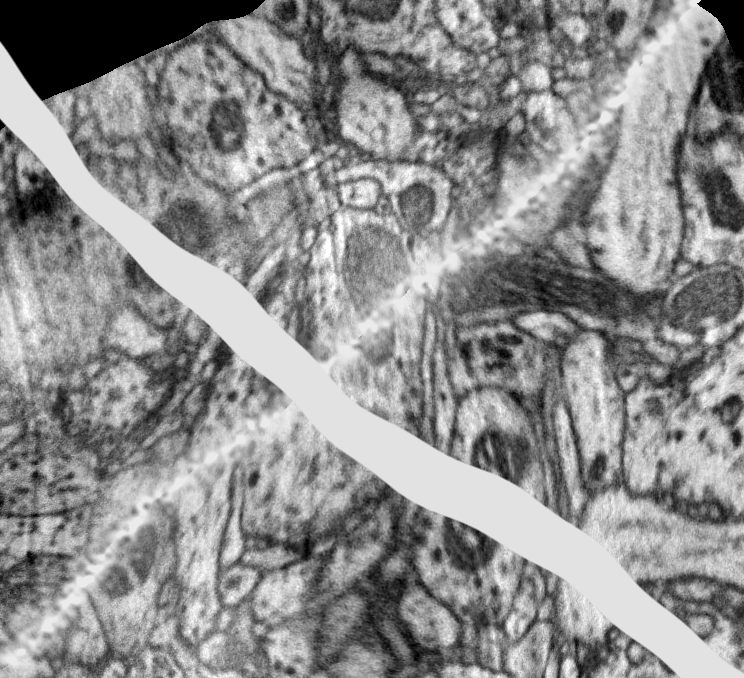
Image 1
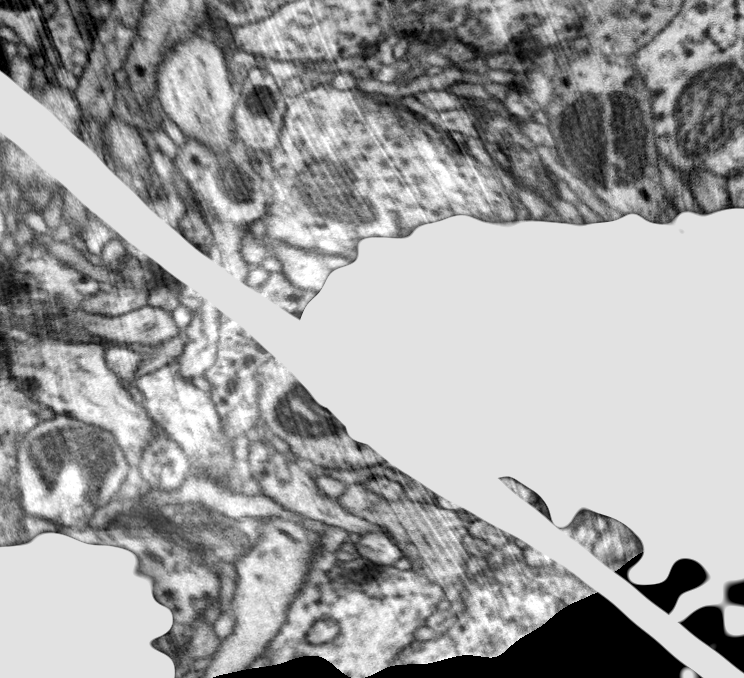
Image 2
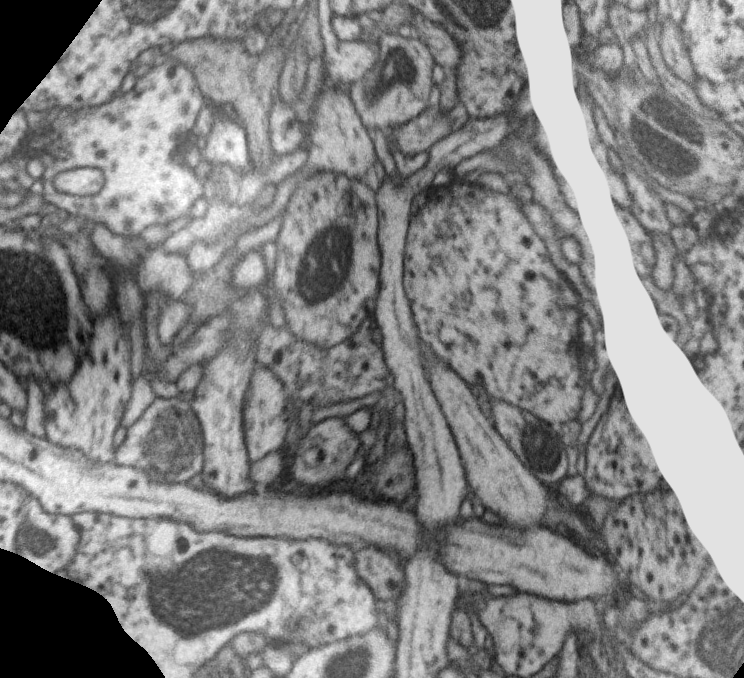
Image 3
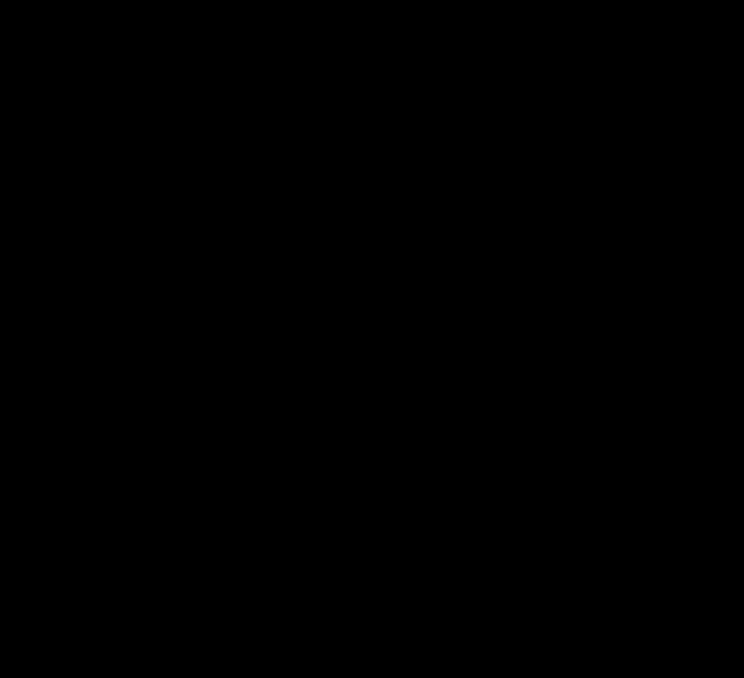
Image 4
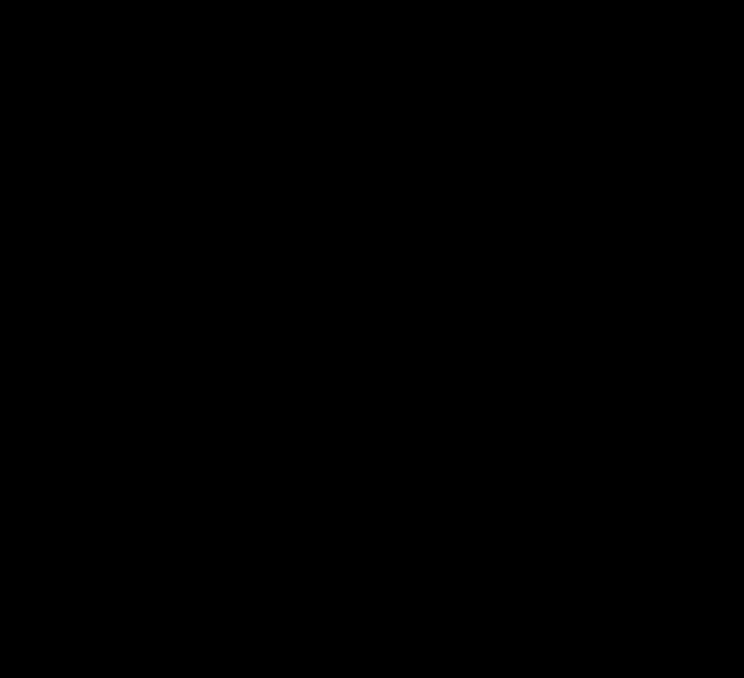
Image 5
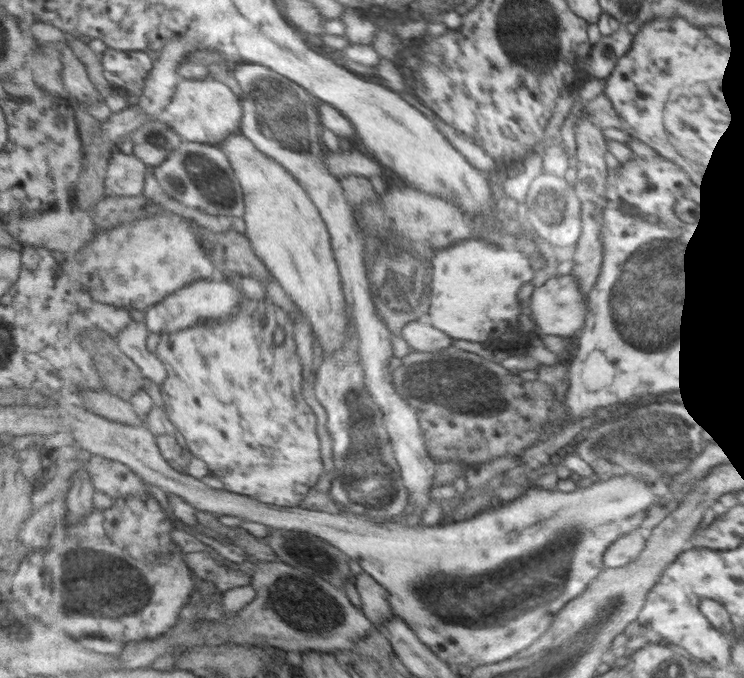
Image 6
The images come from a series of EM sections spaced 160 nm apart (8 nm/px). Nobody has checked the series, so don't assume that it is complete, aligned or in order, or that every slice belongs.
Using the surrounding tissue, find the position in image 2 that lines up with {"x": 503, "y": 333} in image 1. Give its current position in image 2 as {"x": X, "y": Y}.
{"x": 225, "y": 355}

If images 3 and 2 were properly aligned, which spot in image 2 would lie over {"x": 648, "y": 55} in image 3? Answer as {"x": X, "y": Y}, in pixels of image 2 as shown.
{"x": 666, "y": 191}

